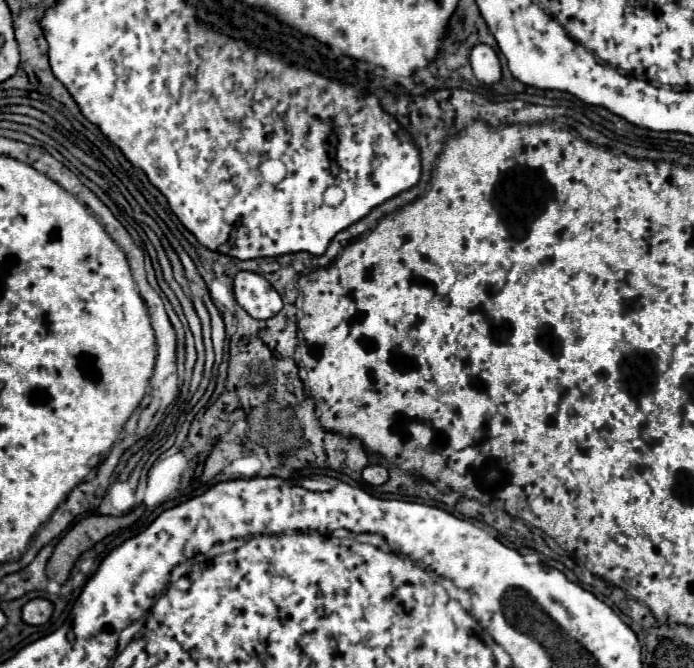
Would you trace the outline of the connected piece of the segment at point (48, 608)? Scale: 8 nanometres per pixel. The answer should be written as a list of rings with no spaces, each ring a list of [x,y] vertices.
[[[36,597],[24,605],[22,619],[28,625],[44,625],[52,617],[52,611],[54,611],[54,605],[48,599]]]

